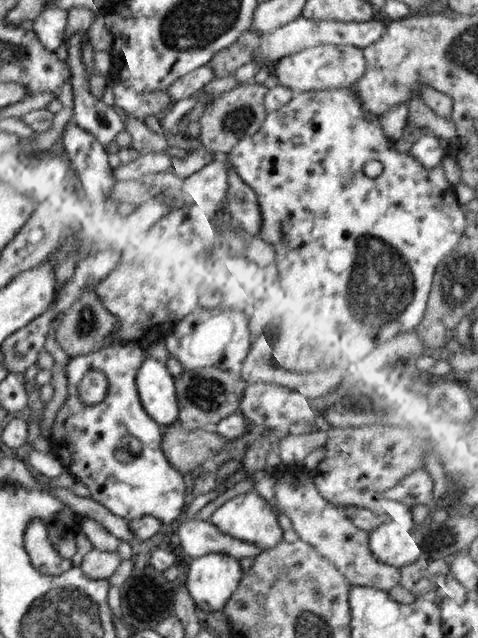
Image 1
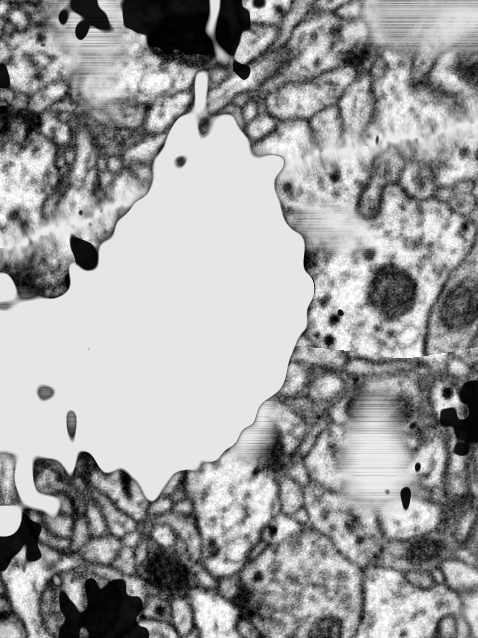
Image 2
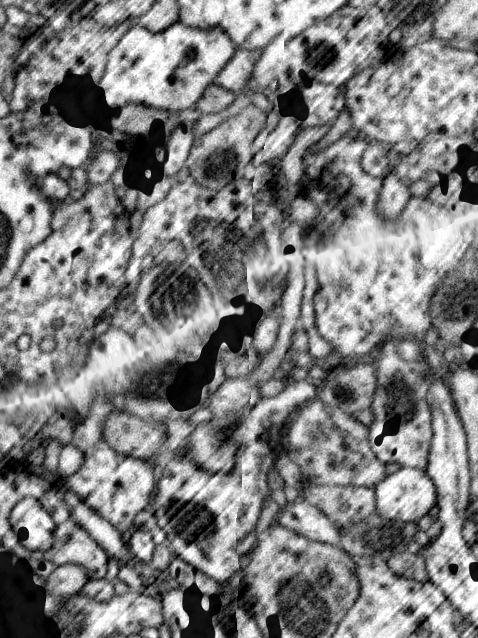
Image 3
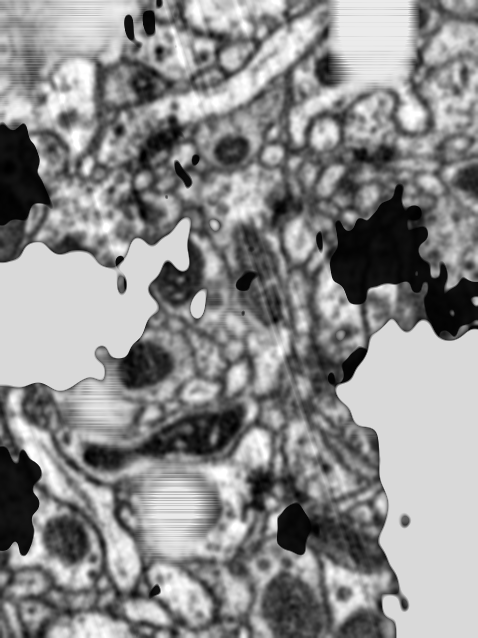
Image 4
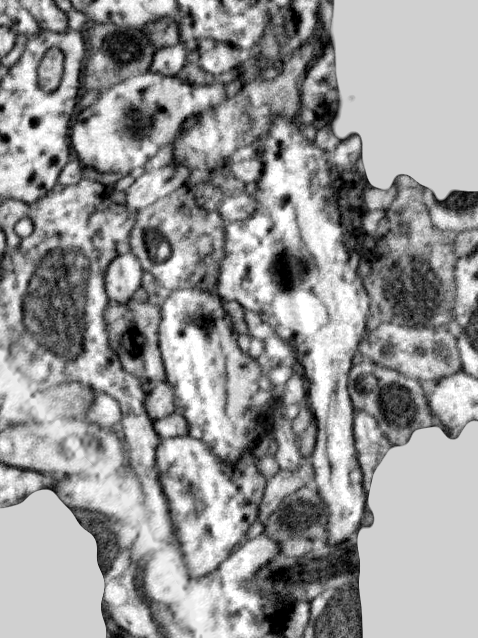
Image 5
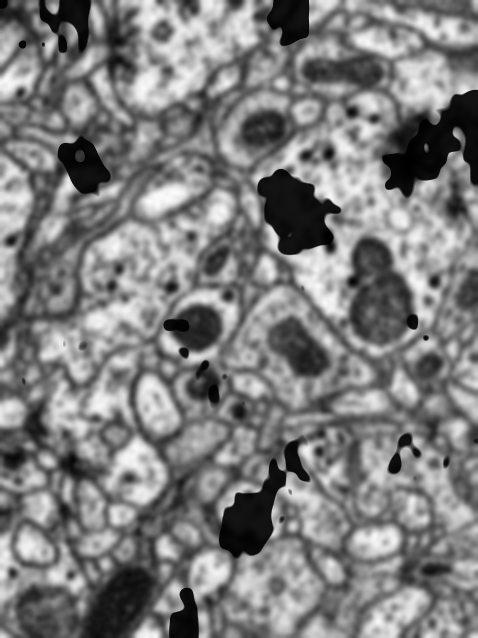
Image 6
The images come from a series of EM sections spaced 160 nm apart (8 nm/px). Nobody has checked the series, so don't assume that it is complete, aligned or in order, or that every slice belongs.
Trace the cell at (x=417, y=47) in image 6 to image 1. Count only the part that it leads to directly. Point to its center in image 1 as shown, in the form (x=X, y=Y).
(x=300, y=33)

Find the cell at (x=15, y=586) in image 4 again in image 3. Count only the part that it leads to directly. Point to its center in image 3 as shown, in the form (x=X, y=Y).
(x=68, y=581)

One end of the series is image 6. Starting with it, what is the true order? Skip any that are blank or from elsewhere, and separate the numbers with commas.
6, 1, 2, 3, 4, 5

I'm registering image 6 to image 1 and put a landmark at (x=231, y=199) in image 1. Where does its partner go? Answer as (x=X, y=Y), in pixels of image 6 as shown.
(x=244, y=214)

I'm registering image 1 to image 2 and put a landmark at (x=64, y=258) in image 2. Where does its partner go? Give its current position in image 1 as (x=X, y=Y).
(x=80, y=275)

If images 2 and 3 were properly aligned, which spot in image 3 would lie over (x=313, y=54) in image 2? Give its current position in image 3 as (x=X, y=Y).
(x=329, y=36)

